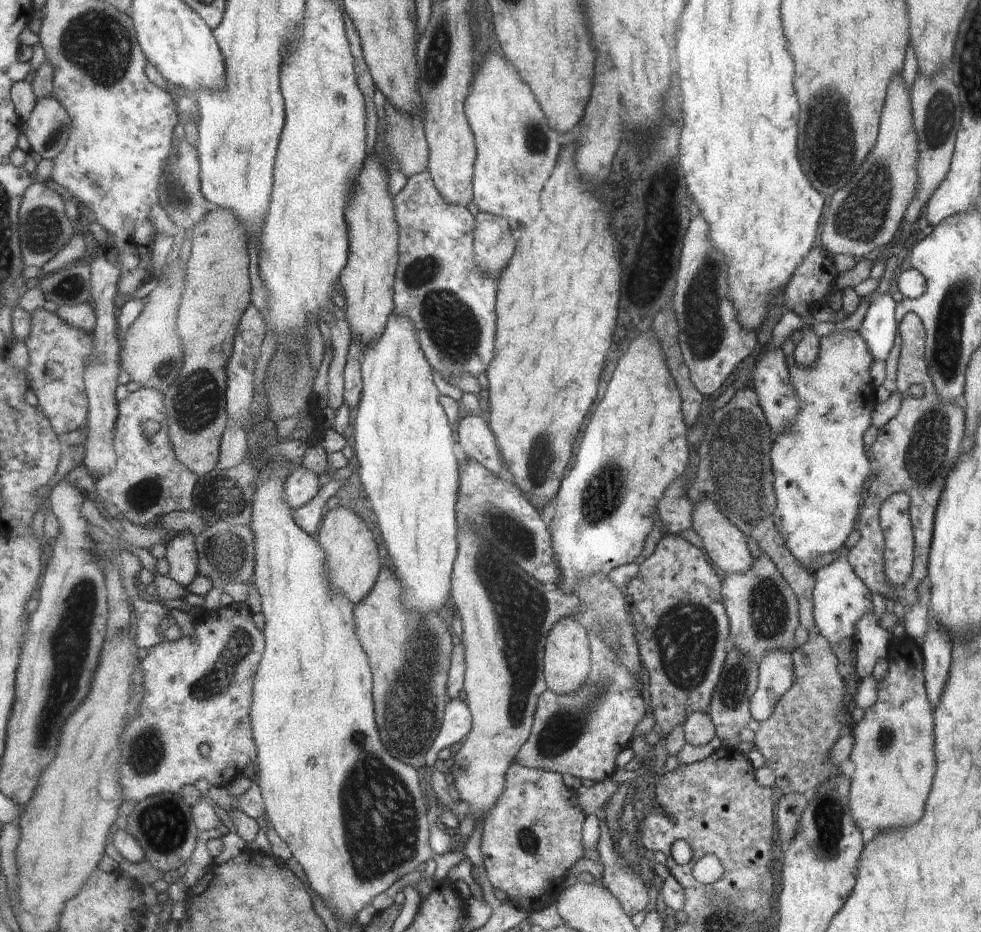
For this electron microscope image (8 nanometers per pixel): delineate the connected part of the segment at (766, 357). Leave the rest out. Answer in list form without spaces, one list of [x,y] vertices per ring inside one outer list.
[[[768,347],[758,358],[751,370],[754,390],[759,396],[763,412],[772,428],[772,438],[778,433],[787,431],[799,414],[799,401],[796,393],[791,389],[790,370],[785,361],[785,355],[780,347]]]

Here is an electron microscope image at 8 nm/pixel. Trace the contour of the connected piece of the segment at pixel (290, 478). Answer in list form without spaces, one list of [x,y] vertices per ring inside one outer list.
[[[300,465],[287,476],[284,498],[292,510],[296,510],[319,493],[322,483],[319,474]]]

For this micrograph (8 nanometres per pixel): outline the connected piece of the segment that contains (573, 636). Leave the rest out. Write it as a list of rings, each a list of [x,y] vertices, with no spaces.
[[[574,616],[557,620],[547,636],[546,654],[543,656],[543,676],[547,688],[561,695],[577,691],[587,679],[590,671],[590,641],[587,639],[586,626]]]

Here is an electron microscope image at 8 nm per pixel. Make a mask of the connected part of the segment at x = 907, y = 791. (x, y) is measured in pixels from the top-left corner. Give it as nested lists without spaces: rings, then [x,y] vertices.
[[[905,634],[901,639],[892,637],[889,647],[887,648],[888,670],[882,680],[877,682],[877,701],[864,711],[862,720],[855,722],[851,728],[850,733],[854,738],[854,744],[850,753],[850,760],[854,762],[854,773],[850,780],[850,808],[853,816],[853,821],[860,827],[872,828],[873,832],[885,831],[886,829],[896,827],[907,827],[911,824],[917,823],[922,814],[924,814],[924,802],[928,798],[930,792],[930,784],[936,772],[936,762],[934,762],[934,731],[935,722],[932,722],[932,708],[930,708],[930,700],[927,696],[926,677],[923,675],[923,651],[922,646],[913,640],[910,635]]]

